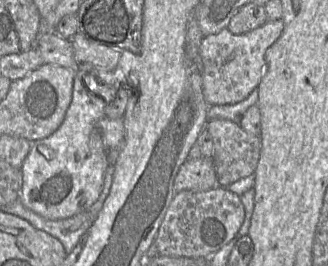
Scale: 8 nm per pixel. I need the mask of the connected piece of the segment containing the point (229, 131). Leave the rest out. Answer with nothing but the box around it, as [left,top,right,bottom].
[206,119,261,187]

